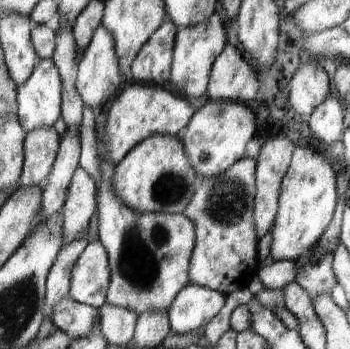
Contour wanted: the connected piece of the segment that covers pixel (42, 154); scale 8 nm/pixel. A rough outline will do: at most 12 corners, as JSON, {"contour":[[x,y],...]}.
{"contour":[[53,126],[28,132],[22,186],[42,183],[60,140]]}

